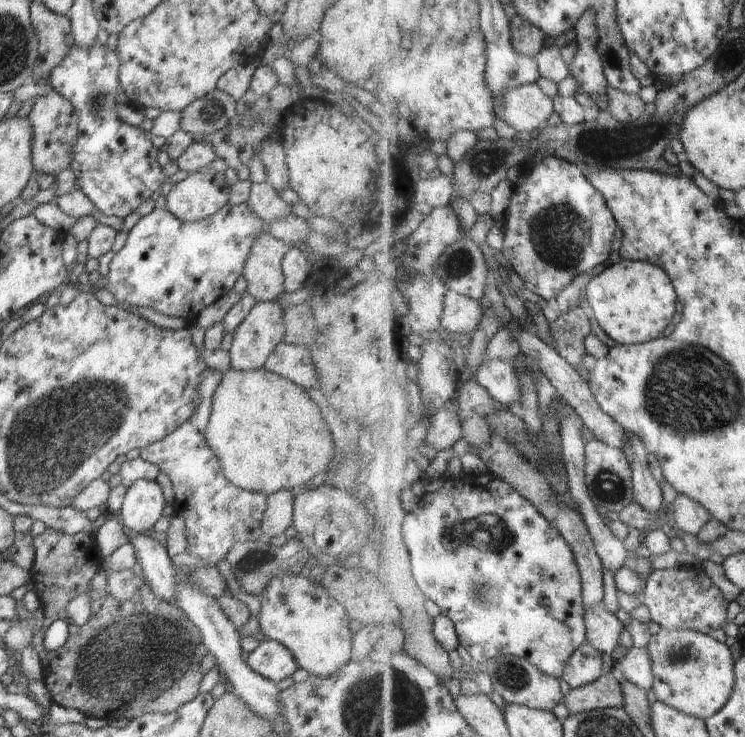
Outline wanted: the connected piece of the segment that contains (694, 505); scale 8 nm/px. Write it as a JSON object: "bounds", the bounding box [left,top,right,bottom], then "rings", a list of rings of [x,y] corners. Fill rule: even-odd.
{"bounds":[674,493,714,536],"rings":[[[680,493],[674,501],[676,525],[686,532],[698,536],[699,532],[710,522],[714,516],[707,506],[700,501]]]}

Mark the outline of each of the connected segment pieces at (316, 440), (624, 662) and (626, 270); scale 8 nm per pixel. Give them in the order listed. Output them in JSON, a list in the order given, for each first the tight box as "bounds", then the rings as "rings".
[{"bounds":[205,368,335,496],"rings":[[[231,368],[228,373],[222,374],[220,385],[213,395],[205,438],[229,482],[243,490],[268,496],[282,490],[292,492],[294,488],[302,488],[316,475],[326,472],[335,454],[333,435],[321,408],[305,393],[306,390],[264,368],[254,371]]]},{"bounds":[612,647,654,693],"rings":[[[632,647],[626,656],[615,663],[612,672],[620,681],[631,681],[646,693],[654,689],[654,664],[648,647]]]},{"bounds":[586,259,679,345],"rings":[[[622,259],[593,277],[586,289],[601,328],[620,345],[658,340],[674,322],[679,294],[664,267],[653,262]]]}]

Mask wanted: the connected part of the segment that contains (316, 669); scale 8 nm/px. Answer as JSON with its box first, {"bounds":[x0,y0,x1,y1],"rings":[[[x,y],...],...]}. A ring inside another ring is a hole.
{"bounds":[259,572,352,678],"rings":[[[283,572],[277,575],[260,596],[262,610],[259,614],[261,632],[282,644],[293,655],[296,665],[308,671],[310,676],[325,678],[339,672],[351,661],[352,634],[348,630],[348,614],[323,590],[320,583],[315,583],[311,578],[302,575],[288,575]]]}

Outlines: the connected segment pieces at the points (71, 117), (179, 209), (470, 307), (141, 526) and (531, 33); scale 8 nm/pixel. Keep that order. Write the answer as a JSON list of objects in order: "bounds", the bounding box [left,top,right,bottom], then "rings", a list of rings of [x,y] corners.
[{"bounds":[26,90,79,178],"rings":[[[51,90],[34,100],[34,106],[26,118],[33,133],[31,143],[33,171],[36,174],[45,173],[56,178],[73,160],[73,146],[77,140],[79,126],[74,106]]]},{"bounds":[167,170,230,223],"rings":[[[213,170],[190,173],[168,194],[167,210],[181,222],[194,223],[217,214],[229,203],[230,186],[224,174]]]},{"bounds":[443,289,484,334],"rings":[[[452,289],[448,291],[445,311],[443,314],[443,328],[458,334],[472,333],[480,326],[484,310],[480,300],[464,296]]]},{"bounds":[120,479,165,535],"rings":[[[139,479],[127,489],[120,516],[130,535],[153,529],[163,516],[165,502],[162,488],[155,481]]]},{"bounds":[511,13,546,58],"rings":[[[519,13],[517,15],[511,22],[512,42],[520,54],[537,58],[544,50],[546,32],[539,26],[534,26],[528,18],[522,18]]]}]

